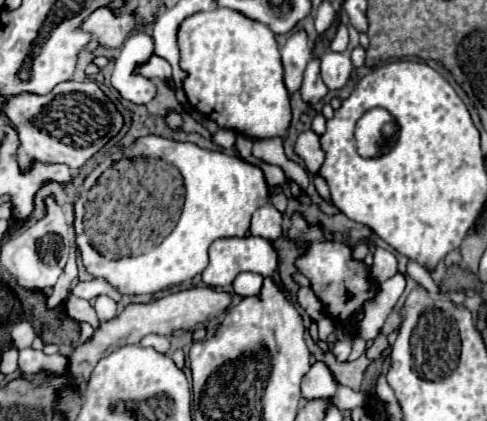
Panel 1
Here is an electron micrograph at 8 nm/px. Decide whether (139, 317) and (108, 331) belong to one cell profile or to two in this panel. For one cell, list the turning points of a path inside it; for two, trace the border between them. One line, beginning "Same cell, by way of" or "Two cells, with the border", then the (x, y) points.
Same cell, by way of (125, 329)

